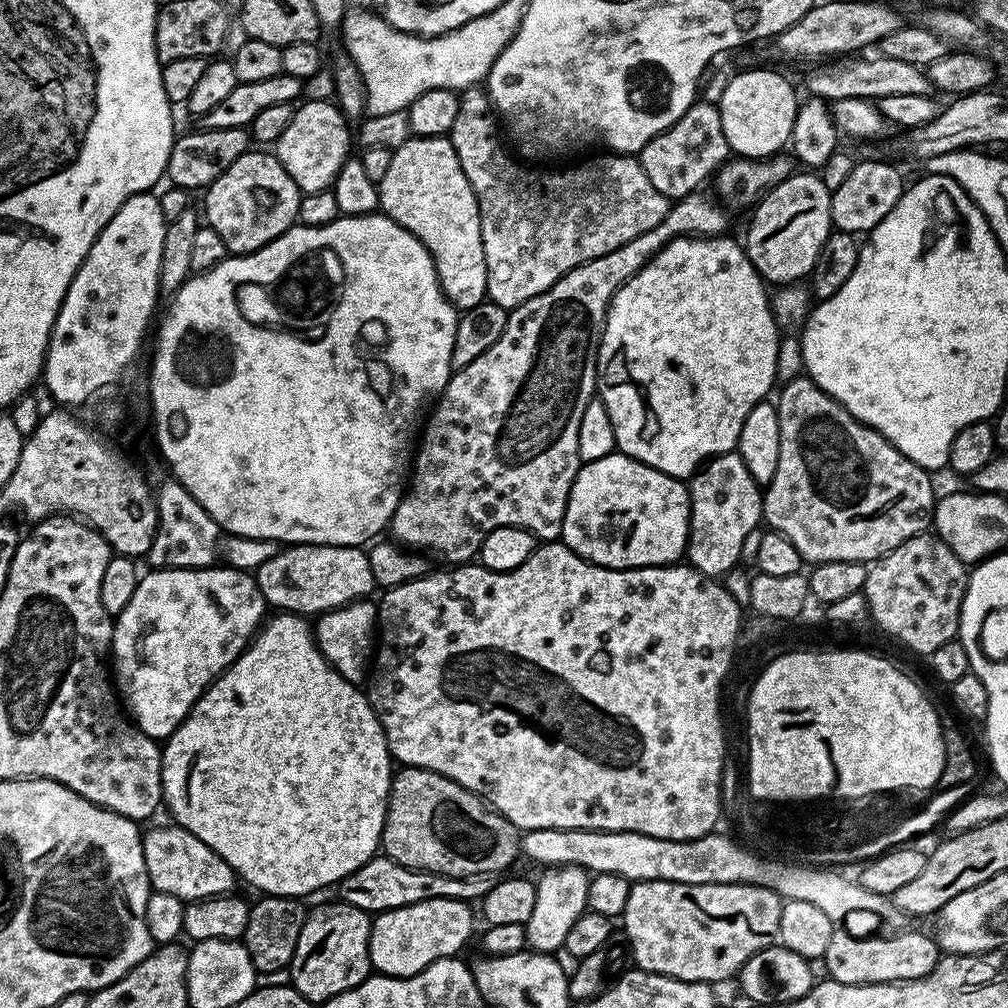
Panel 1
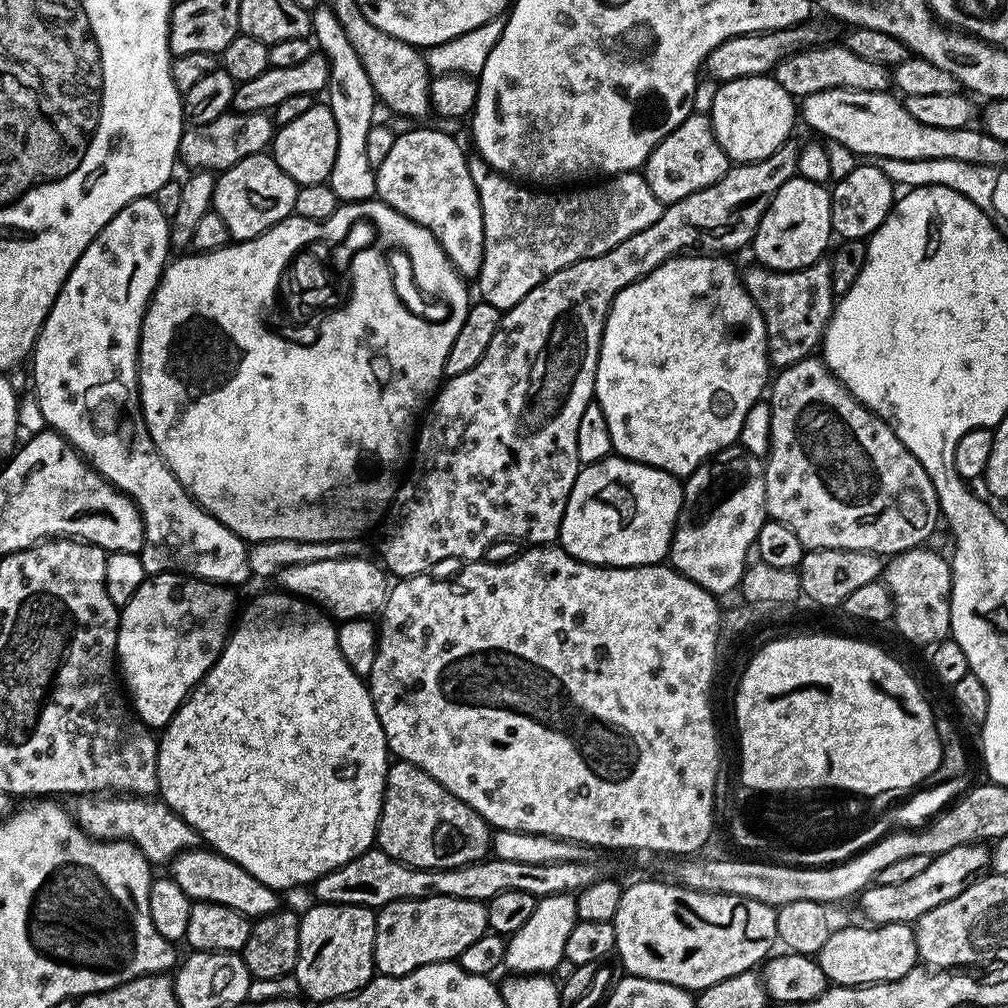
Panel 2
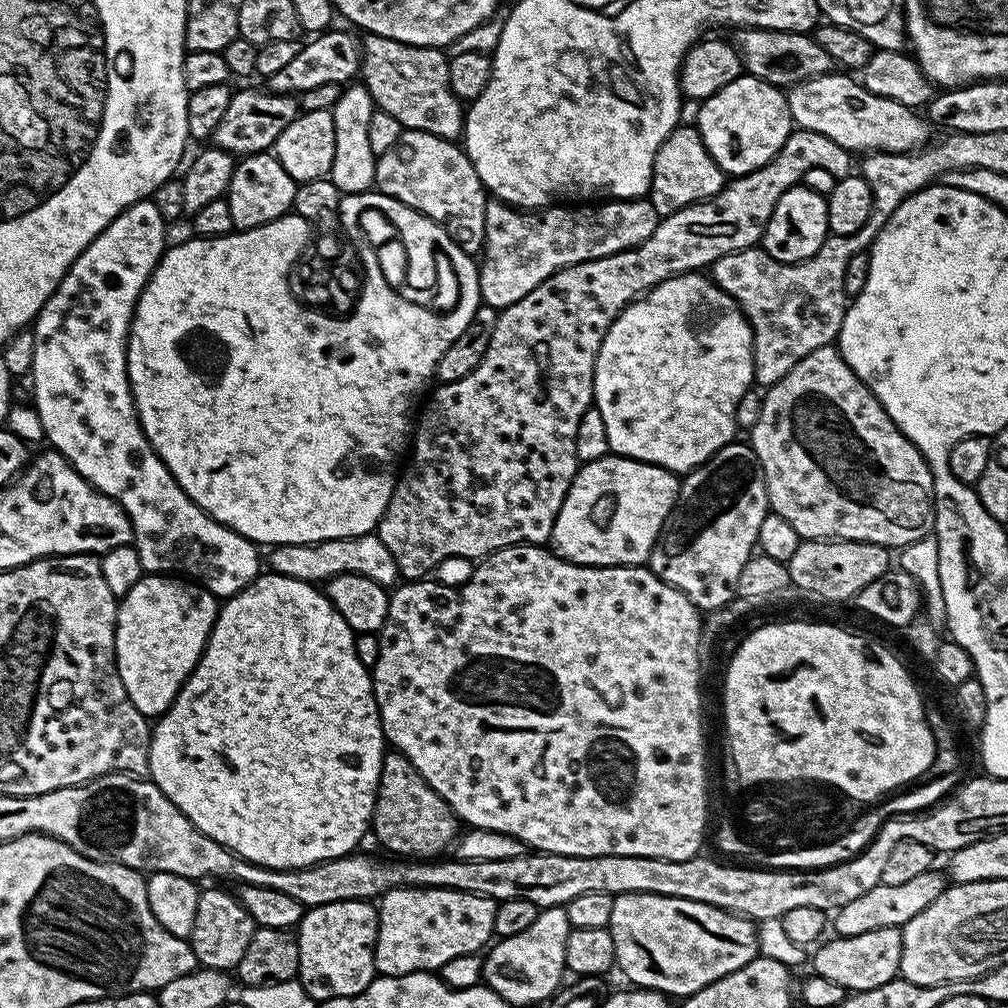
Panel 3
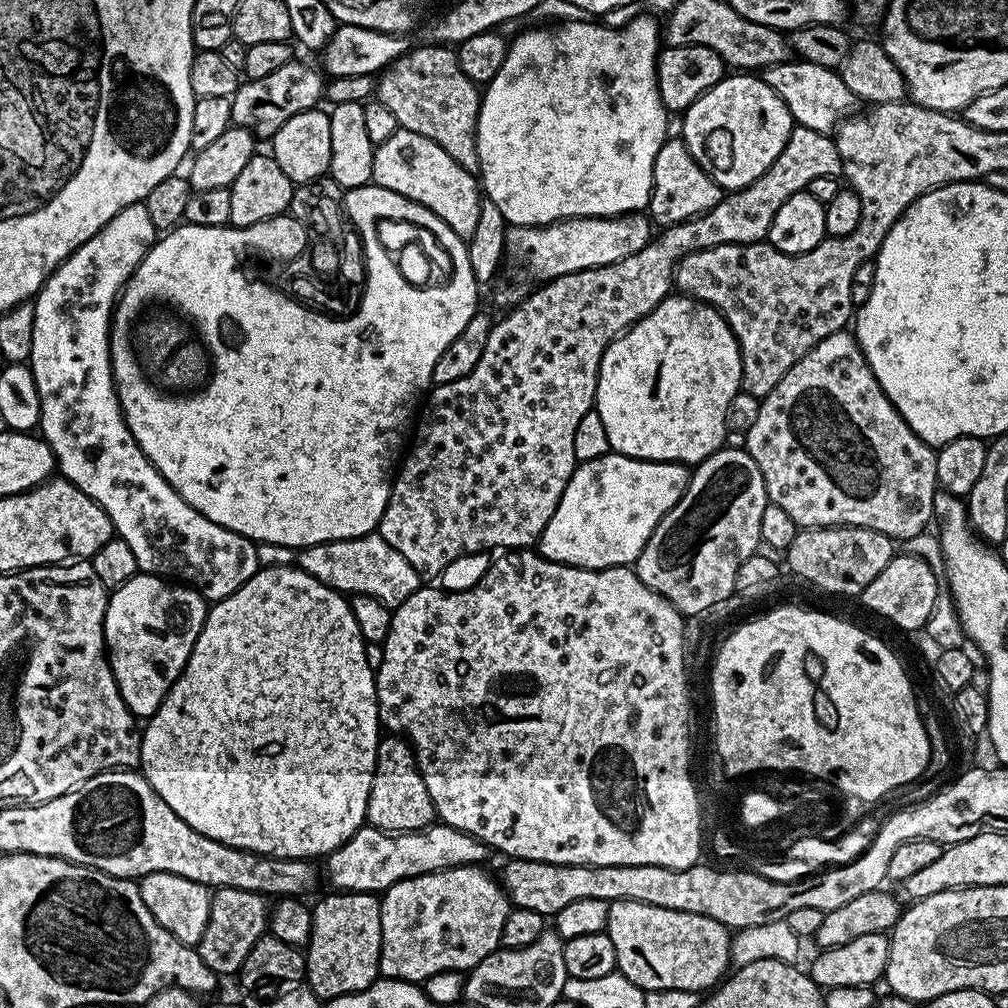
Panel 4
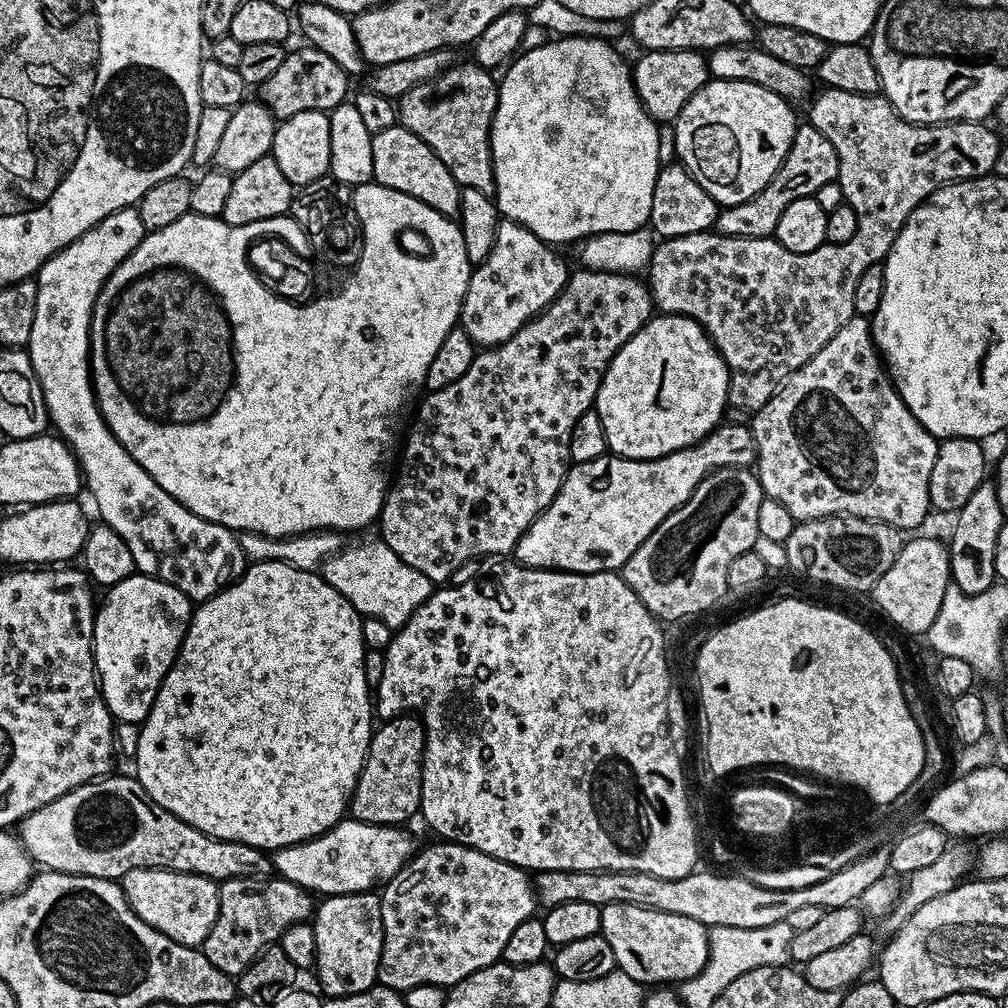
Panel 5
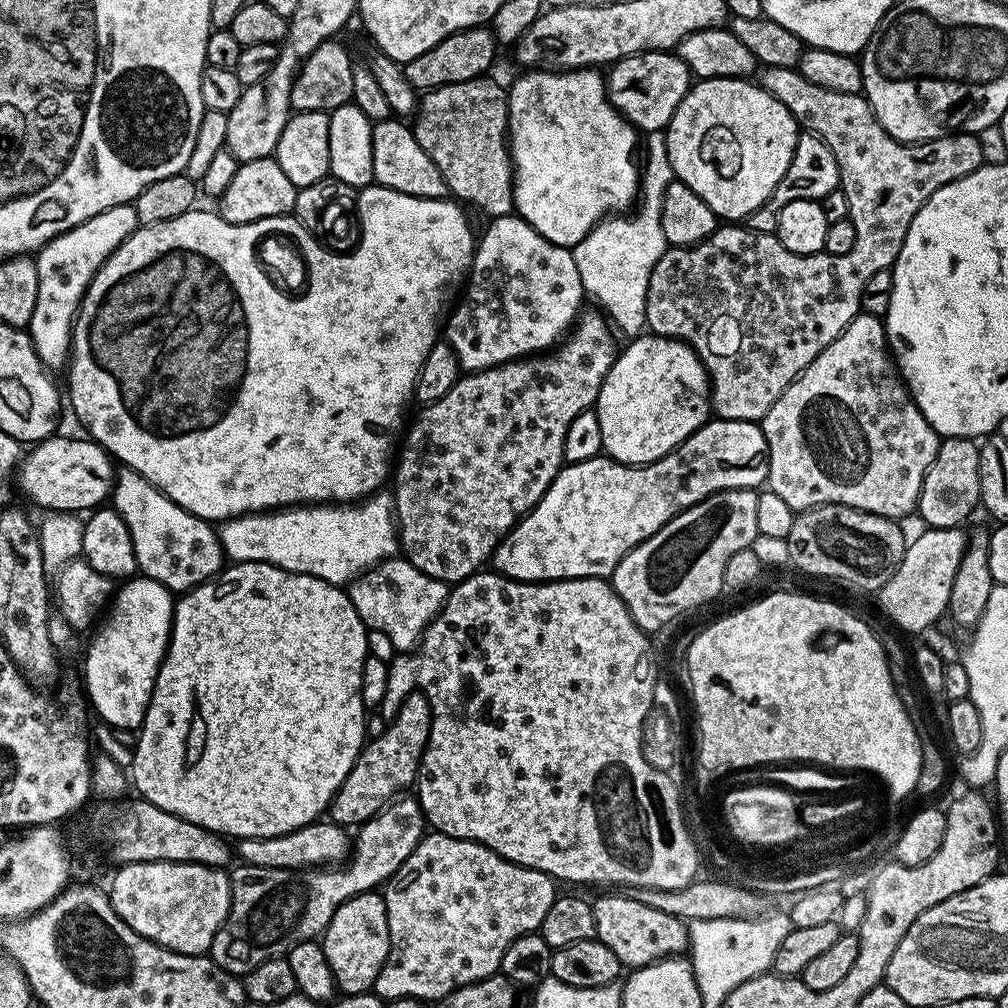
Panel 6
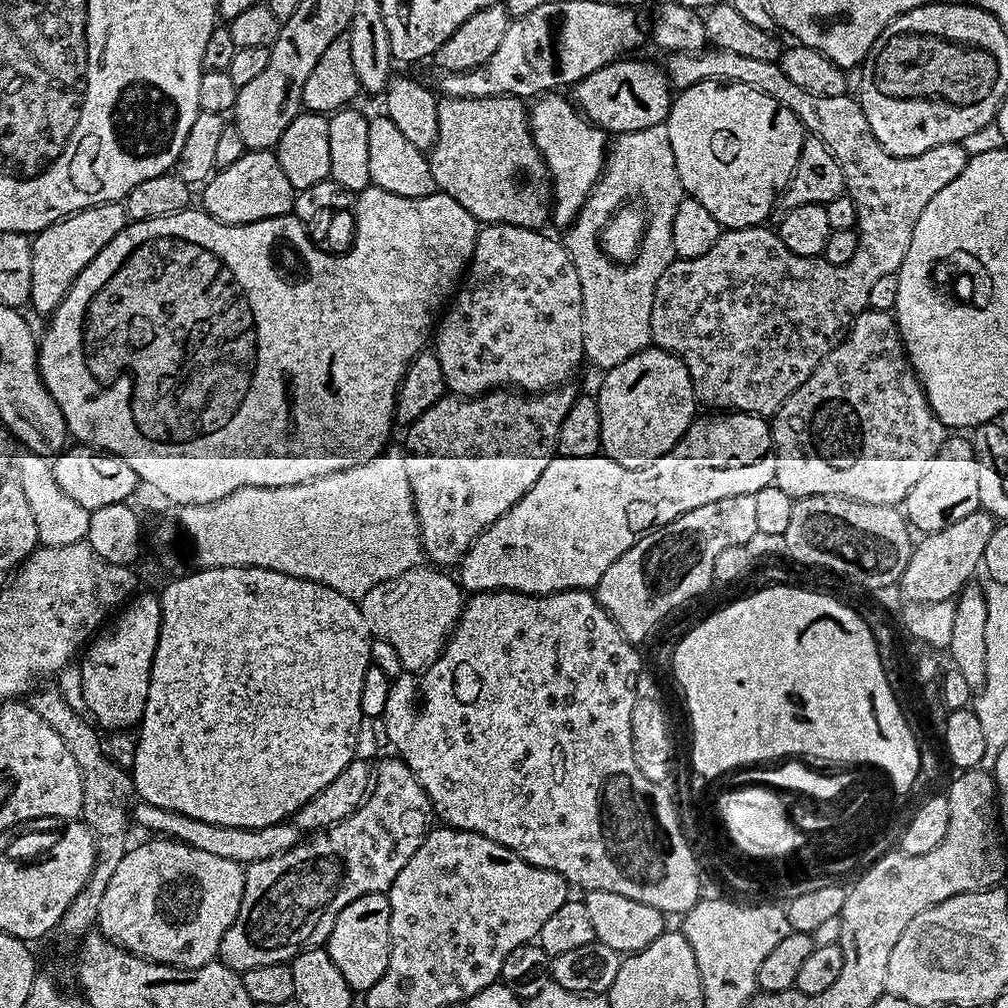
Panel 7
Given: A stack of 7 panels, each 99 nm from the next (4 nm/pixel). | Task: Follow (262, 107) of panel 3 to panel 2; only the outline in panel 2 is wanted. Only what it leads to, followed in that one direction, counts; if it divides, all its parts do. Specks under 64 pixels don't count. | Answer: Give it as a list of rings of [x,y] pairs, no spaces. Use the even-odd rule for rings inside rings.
[[[229,110],[214,118],[214,122],[185,127],[180,139],[178,160],[181,165],[185,164],[188,170],[219,174],[242,162],[242,158],[264,152],[271,145],[273,135],[274,120],[269,113]]]

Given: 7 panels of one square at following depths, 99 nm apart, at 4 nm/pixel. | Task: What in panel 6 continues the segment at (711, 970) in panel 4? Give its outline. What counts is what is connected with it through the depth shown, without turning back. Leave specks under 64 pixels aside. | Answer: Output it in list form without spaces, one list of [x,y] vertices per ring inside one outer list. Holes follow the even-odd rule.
[[[632,895],[604,896],[592,904],[596,939],[601,940],[614,954],[618,954],[621,965],[629,969],[653,964],[656,960],[667,960],[670,956],[680,956],[689,951],[688,924],[677,916],[662,914],[654,906],[638,902]]]

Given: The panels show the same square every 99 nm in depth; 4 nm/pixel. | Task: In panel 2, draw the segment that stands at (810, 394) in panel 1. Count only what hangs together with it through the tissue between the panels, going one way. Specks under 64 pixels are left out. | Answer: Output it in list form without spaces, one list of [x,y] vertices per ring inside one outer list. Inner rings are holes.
[[[809,358],[799,360],[798,363],[788,368],[781,368],[775,373],[770,384],[770,434],[769,450],[764,464],[764,481],[766,482],[766,498],[764,499],[765,513],[771,519],[782,522],[798,534],[798,542],[802,542],[805,550],[862,550],[863,552],[875,552],[881,558],[897,556],[899,552],[905,552],[911,548],[919,548],[927,545],[932,531],[938,528],[940,516],[940,503],[936,501],[934,482],[930,482],[930,474],[922,470],[918,458],[902,446],[902,442],[890,430],[890,426],[882,418],[870,411],[862,402],[858,402],[833,376],[823,359]]]

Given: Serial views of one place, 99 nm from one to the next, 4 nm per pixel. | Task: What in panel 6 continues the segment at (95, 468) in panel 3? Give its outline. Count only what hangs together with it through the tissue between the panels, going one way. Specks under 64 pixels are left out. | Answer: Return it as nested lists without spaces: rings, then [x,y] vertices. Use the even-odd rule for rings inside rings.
[[[132,204],[110,206],[102,214],[94,214],[86,222],[66,230],[45,244],[34,259],[38,270],[38,303],[34,306],[34,318],[30,325],[32,345],[38,358],[49,370],[63,369],[67,365],[72,347],[72,326],[82,298],[98,270],[141,227],[138,214]],[[119,469],[110,504],[130,530],[137,569],[147,579],[157,580],[172,593],[188,592],[204,580],[211,580],[225,567],[224,547],[220,545],[217,529],[209,521],[178,506],[134,469]]]

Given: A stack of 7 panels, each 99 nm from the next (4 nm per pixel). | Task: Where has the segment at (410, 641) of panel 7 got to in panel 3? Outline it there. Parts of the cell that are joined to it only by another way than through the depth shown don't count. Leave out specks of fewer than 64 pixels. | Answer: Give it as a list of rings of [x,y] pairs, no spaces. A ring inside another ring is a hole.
[[[376,534],[334,538],[317,544],[277,544],[269,552],[272,553],[266,556],[266,564],[271,571],[286,578],[298,578],[307,584],[319,585],[338,574],[349,572],[362,574],[362,578],[370,578],[383,588],[391,589],[400,576],[398,566],[394,562],[394,554],[386,550],[386,542],[382,542]]]

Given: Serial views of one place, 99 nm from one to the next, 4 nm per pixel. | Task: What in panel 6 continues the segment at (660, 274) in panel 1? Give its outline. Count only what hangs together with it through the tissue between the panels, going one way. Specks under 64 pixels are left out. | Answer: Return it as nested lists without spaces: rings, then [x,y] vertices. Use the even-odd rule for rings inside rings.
[[[641,334],[631,341],[628,349],[621,351],[617,355],[616,361],[610,366],[606,378],[602,382],[602,390],[598,390],[598,398],[594,405],[594,411],[598,418],[598,426],[602,426],[602,449],[611,459],[620,464],[653,464],[654,461],[662,459],[672,452],[682,441],[690,438],[690,434],[697,432],[703,424],[707,424],[710,419],[710,385],[708,382],[708,372],[704,369],[703,362],[698,358],[698,354],[689,344],[682,340],[674,340],[671,336],[657,336],[655,334]]]

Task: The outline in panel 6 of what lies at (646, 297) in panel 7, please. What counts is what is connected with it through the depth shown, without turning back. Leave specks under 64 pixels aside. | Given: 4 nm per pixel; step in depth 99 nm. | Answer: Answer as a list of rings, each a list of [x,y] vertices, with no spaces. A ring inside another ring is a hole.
[[[649,132],[646,140],[648,140],[648,157],[645,160],[643,157],[642,160],[638,207],[631,214],[613,214],[601,220],[599,224],[593,226],[590,234],[586,234],[586,238],[582,238],[582,242],[578,242],[572,249],[574,266],[578,266],[578,274],[582,277],[585,293],[591,299],[593,296],[600,303],[597,304],[599,311],[608,317],[613,329],[617,333],[625,332],[628,338],[635,338],[645,331],[646,290],[650,282],[650,274],[658,258],[662,258],[662,254],[670,247],[666,242],[666,234],[662,234],[662,198],[674,179],[668,147],[664,141],[664,132]]]

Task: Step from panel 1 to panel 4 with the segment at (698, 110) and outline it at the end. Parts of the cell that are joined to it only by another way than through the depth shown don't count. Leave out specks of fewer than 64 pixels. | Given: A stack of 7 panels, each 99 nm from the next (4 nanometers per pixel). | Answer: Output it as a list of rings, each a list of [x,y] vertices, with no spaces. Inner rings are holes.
[[[668,138],[658,150],[658,158],[654,158],[654,170],[652,171],[652,197],[648,199],[646,209],[653,225],[667,226],[681,224],[690,218],[709,212],[714,206],[718,206],[722,190],[698,166],[698,162],[690,154],[683,139]]]

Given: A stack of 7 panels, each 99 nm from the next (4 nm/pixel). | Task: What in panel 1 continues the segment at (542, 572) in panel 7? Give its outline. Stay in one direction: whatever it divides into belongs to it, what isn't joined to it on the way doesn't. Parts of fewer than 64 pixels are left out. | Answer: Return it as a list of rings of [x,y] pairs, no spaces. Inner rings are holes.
[[[619,451],[611,452],[606,458],[589,460],[581,463],[572,483],[572,489],[568,495],[566,514],[560,531],[562,542],[570,551],[576,552],[583,560],[589,560],[592,564],[601,564],[603,568],[659,568],[661,566],[672,566],[676,560],[685,555],[688,546],[688,523],[690,522],[690,502],[688,501],[689,485],[683,479],[667,476],[665,472],[654,470],[634,458],[621,454]]]

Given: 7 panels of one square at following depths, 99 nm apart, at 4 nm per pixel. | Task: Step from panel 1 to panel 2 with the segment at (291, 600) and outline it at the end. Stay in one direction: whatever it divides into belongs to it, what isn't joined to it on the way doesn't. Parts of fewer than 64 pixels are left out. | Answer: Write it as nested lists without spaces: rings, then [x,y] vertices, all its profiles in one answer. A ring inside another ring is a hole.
[[[361,554],[326,558],[324,562],[302,562],[298,566],[280,569],[274,580],[275,583],[280,583],[277,585],[289,596],[298,596],[309,604],[315,604],[317,609],[323,610],[337,621],[372,618],[383,609],[390,580],[385,569],[375,559],[372,561],[365,558],[366,556]]]

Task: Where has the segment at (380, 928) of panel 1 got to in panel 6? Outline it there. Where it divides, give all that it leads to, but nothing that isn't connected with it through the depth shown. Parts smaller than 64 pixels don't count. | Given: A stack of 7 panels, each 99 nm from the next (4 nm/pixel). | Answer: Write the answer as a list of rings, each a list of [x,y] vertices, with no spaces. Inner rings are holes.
[[[429,831],[418,842],[418,846],[410,854],[410,858],[406,858],[406,862],[402,862],[400,869],[393,874],[391,880],[387,881],[382,892],[384,905],[386,906],[388,933],[390,934],[390,950],[386,962],[376,979],[374,985],[375,995],[385,1002],[394,999],[416,999],[423,1002],[435,1002],[441,1000],[446,994],[450,994],[455,988],[461,988],[467,984],[484,980],[488,976],[497,975],[500,971],[502,954],[506,954],[506,946],[510,946],[510,942],[522,938],[528,932],[535,932],[539,929],[542,918],[546,918],[546,910],[550,910],[550,906],[554,906],[558,895],[556,887],[558,887],[558,884],[553,877],[533,868],[524,868],[520,864],[510,862],[484,844],[479,844],[473,840],[459,840],[453,836],[447,836],[445,832]]]

